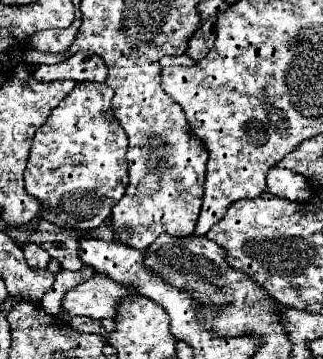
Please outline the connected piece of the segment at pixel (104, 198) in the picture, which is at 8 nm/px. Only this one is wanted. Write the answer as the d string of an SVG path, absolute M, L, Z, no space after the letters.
M79 83L49 115L45 125L35 133L29 163L25 169L25 191L43 205L43 219L67 229L97 229L109 215L113 205L123 197L129 183L125 161L127 135L111 111L115 91L103 83Z

